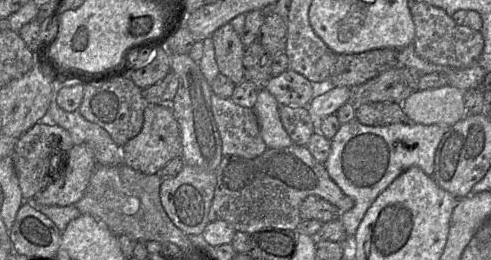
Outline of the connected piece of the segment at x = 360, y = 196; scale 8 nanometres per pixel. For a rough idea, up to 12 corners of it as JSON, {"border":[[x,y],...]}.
{"border":[[367,126],[331,140],[324,166],[354,200],[354,237],[377,196],[417,166],[432,177],[445,126]]}

